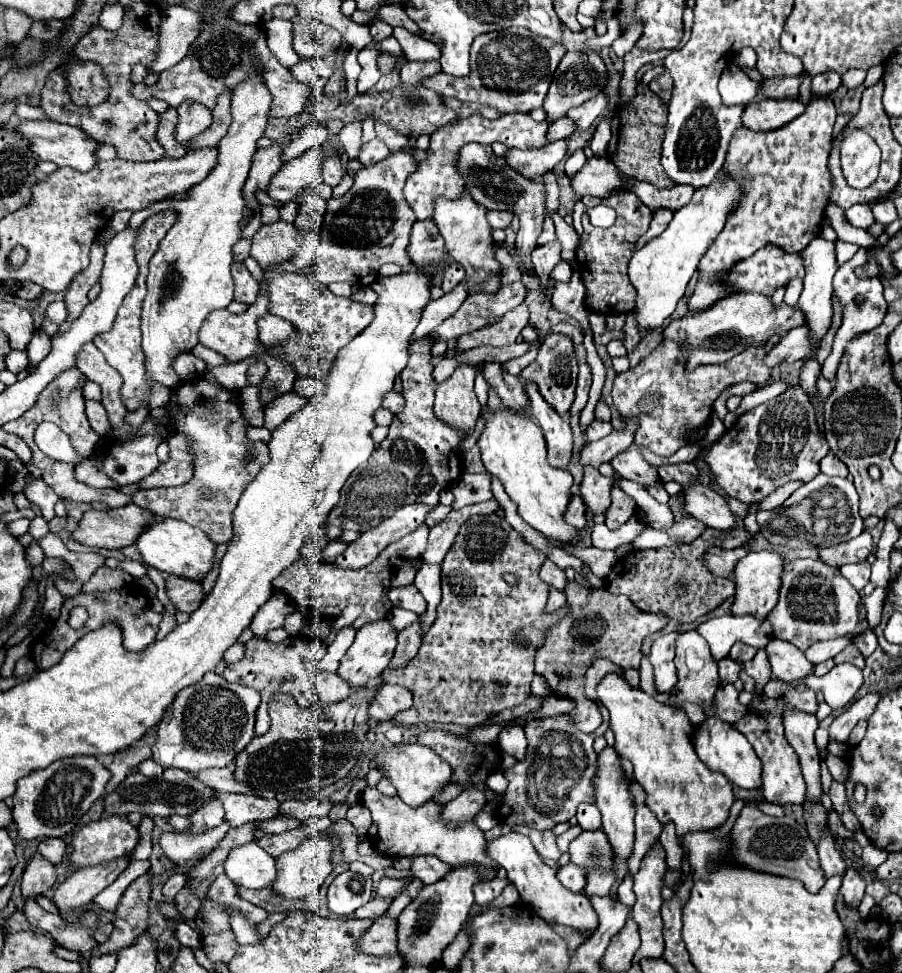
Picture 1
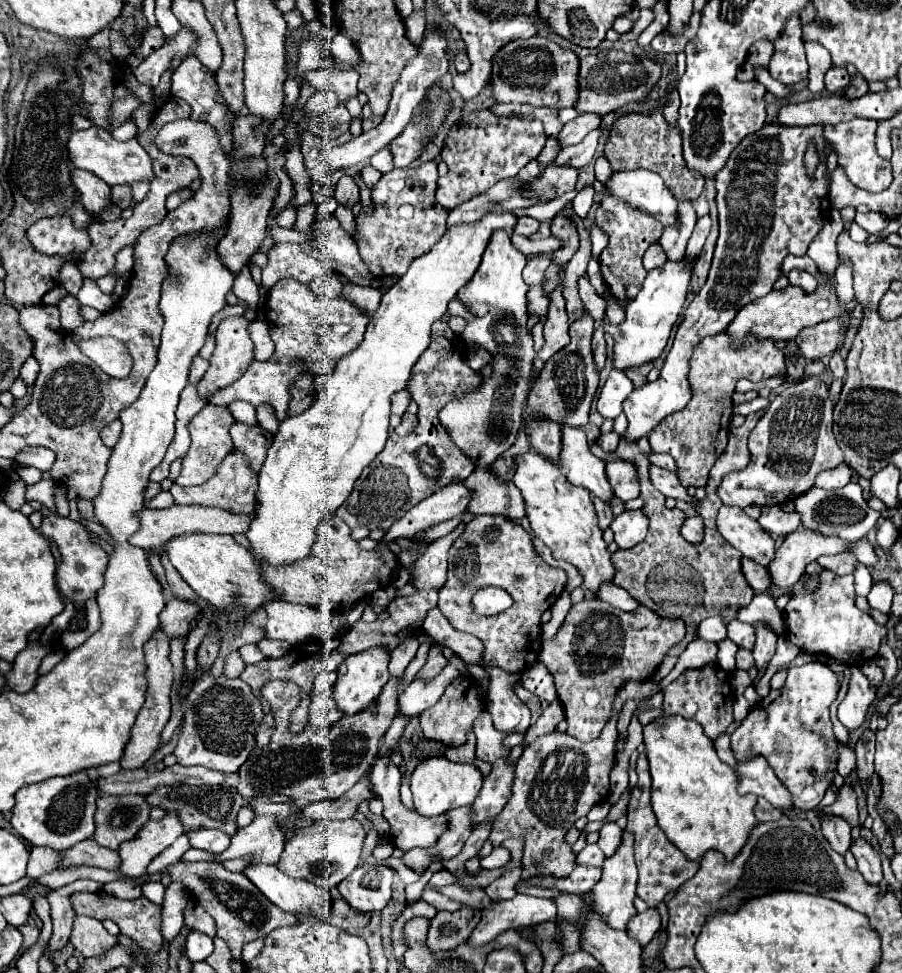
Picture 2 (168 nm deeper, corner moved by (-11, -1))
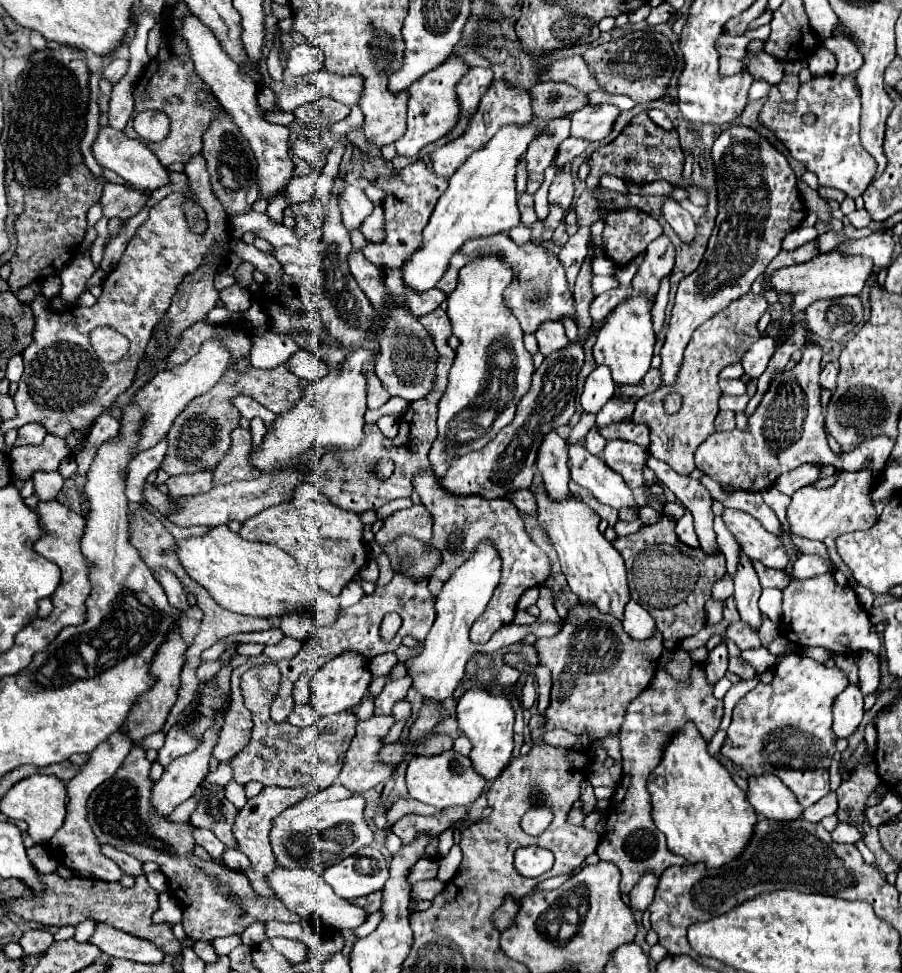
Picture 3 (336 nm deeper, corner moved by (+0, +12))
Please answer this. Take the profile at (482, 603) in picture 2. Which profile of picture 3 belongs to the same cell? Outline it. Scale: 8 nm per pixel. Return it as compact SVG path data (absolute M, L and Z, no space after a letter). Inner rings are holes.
M484 542L476 548L476 554L452 574L452 578L444 584L442 592L436 598L436 622L424 640L424 650L420 656L406 660L408 676L412 678L412 688L420 692L424 698L446 700L454 694L458 682L464 676L466 662L472 656L472 650L478 650L476 644L468 638L468 626L484 612L486 602L492 598L498 580L500 580L500 556L490 542Z

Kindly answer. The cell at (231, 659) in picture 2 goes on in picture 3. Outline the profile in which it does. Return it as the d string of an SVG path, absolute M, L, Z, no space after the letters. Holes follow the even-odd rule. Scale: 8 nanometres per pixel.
M220 660L202 662L202 664L200 664L200 668L198 668L198 680L200 680L200 684L202 684L202 682L206 682L208 678L216 676L216 672L220 670L220 666L224 666L224 662L220 662Z

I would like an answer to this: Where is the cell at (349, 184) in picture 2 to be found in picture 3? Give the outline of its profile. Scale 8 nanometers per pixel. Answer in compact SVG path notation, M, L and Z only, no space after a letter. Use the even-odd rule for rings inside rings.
M344 186L342 194L338 196L338 206L342 214L342 224L352 230L362 224L362 220L372 212L372 202L366 194L356 186Z

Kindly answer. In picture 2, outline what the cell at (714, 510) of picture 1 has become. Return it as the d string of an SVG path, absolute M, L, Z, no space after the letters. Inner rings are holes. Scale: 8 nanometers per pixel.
M723 505L719 509L717 529L727 543L743 553L743 557L763 567L775 559L775 541L771 533L767 533L755 519L745 515L743 509Z

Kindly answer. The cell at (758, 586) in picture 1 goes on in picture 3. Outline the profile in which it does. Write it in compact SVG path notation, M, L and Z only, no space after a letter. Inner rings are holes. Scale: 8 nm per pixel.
M862 468L860 472L840 472L838 482L826 490L816 490L812 486L796 490L786 514L790 534L824 542L826 538L836 540L846 532L872 528L878 514L872 506L870 492L878 480L880 480L880 474L874 474L870 468Z

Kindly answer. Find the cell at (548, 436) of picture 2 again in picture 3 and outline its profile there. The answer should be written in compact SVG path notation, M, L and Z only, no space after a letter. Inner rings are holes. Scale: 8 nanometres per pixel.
M556 430L548 432L544 436L544 442L540 444L538 458L536 458L536 470L542 476L542 482L548 490L548 496L556 500L564 500L570 496L568 490L568 444L564 438L556 434Z

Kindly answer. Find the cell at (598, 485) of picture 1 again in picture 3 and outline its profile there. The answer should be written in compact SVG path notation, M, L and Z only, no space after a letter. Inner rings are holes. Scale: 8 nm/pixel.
M610 440L602 452L604 462L618 472L626 486L630 488L640 488L642 486L642 466L646 462L646 452L644 448L624 442L624 440Z

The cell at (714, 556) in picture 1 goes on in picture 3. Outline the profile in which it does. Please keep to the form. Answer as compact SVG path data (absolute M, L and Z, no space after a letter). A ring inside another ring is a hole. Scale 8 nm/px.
M758 562L758 578L762 588L784 588L790 582L790 576L784 574L782 570L772 570L768 566L764 566L762 562Z

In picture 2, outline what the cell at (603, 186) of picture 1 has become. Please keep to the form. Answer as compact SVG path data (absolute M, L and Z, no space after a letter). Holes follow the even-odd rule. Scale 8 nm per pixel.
M645 169L613 173L605 187L609 195L631 203L635 209L655 217L663 225L675 223L677 199L671 195L657 173Z

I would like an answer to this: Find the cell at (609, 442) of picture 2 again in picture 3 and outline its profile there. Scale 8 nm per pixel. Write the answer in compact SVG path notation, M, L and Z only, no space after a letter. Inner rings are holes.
M592 426L592 428L590 428L590 432L586 434L584 446L586 446L588 452L592 452L592 454L596 454L596 456L602 454L602 450L604 450L604 446L606 446L606 440L602 438L598 426Z

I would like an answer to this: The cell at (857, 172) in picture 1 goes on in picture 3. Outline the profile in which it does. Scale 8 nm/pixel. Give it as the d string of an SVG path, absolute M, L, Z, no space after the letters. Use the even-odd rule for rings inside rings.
M816 76L800 86L798 100L794 104L786 104L778 88L772 88L760 110L760 122L776 134L776 138L798 162L806 164L806 168L818 176L820 186L838 188L846 192L846 196L856 198L876 176L876 160L860 146L858 138L860 94L852 82L852 76ZM806 112L816 114L816 122L812 126L802 124L802 116Z

